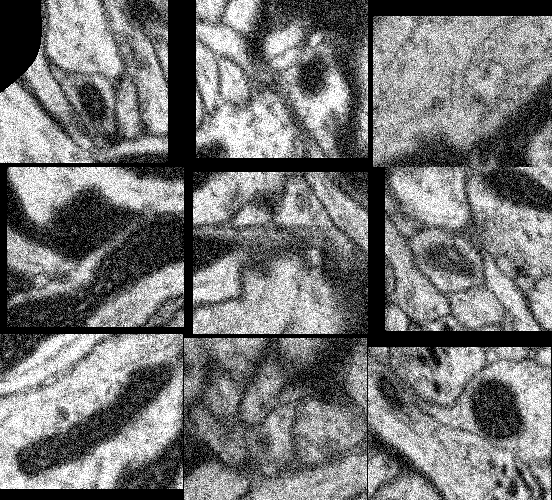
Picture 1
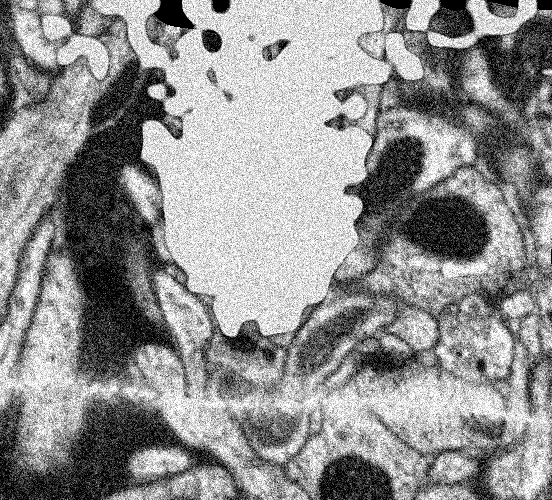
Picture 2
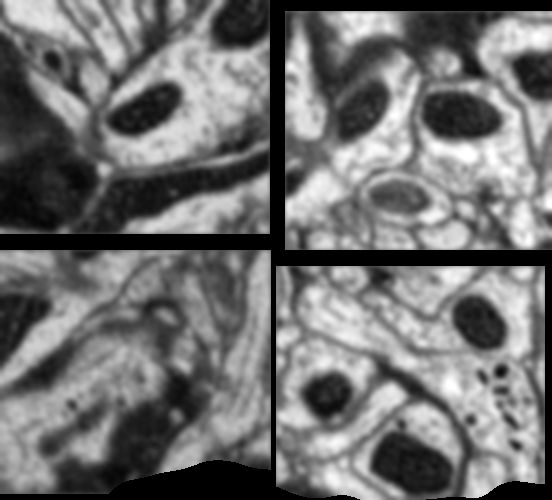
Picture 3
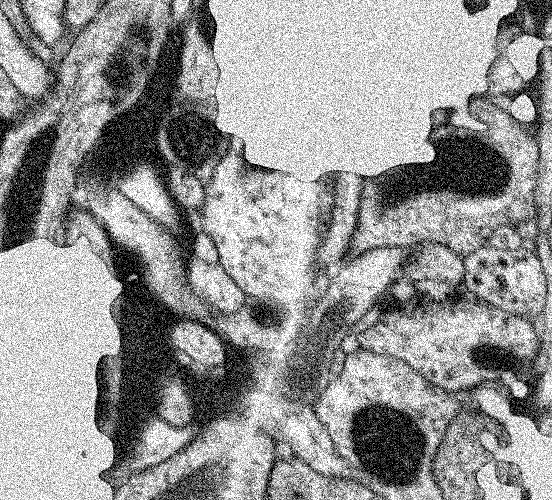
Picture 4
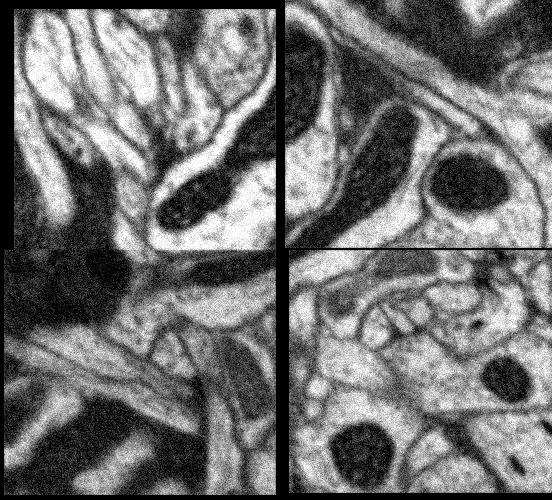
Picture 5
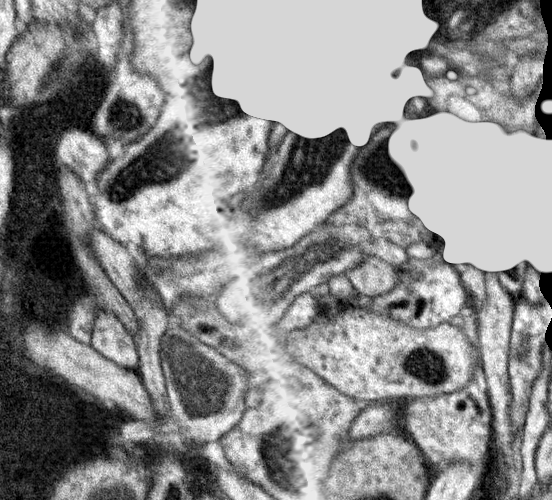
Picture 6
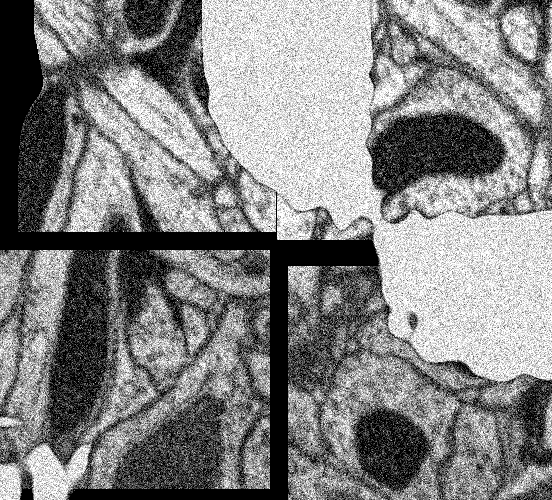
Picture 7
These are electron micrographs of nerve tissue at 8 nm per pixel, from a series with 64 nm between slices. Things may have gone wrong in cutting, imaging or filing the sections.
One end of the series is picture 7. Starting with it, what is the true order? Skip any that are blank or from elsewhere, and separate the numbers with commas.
7, 4, 2, 6, 5, 3, 1

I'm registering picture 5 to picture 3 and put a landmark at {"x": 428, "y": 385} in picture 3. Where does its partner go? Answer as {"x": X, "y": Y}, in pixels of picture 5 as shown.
{"x": 461, "y": 441}

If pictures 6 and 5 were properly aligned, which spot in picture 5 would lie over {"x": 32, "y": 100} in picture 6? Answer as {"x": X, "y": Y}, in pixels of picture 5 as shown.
{"x": 92, "y": 126}

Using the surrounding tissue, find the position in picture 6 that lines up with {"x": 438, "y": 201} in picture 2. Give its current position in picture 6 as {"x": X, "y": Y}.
{"x": 382, "y": 144}

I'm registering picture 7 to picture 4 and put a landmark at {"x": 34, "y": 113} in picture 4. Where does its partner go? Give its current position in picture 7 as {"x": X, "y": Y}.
{"x": 57, "y": 49}

